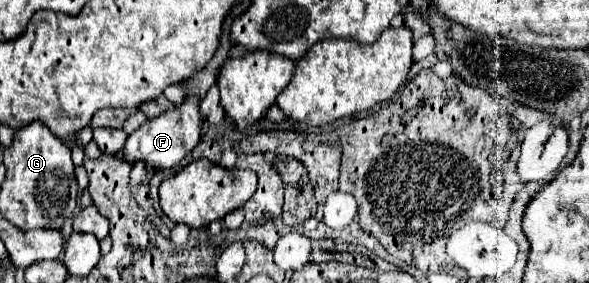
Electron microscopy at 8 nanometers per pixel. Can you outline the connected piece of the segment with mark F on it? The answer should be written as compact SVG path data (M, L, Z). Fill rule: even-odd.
M197 95L185 97L185 101L165 113L161 113L155 119L149 119L143 123L133 135L129 135L123 155L127 161L145 161L147 165L153 165L157 171L159 169L171 169L175 167L187 153L195 149L195 145L201 141L201 127L203 127L203 117L199 109L201 99Z

